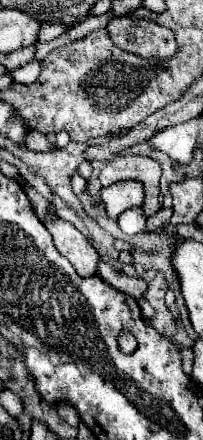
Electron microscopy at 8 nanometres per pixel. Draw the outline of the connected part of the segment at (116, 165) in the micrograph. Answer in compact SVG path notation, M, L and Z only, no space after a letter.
M126 154L108 162L108 166L100 172L102 186L112 186L120 180L136 180L144 186L144 214L156 214L162 206L158 202L160 194L160 164L148 156Z

